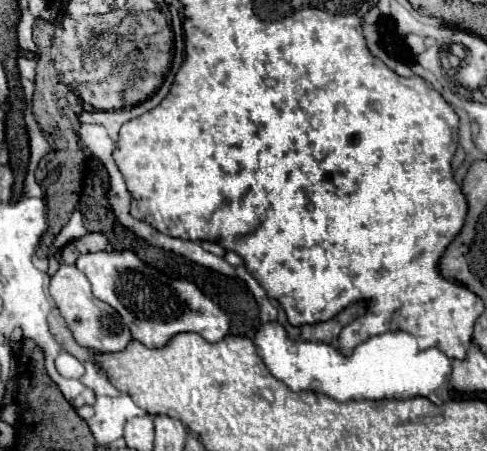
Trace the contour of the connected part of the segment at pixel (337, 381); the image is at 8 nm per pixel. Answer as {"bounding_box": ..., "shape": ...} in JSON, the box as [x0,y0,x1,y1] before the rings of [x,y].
{"bounding_box":[254,323,452,405],"shape":[[[266,323],[256,329],[254,343],[266,369],[282,381],[290,391],[314,391],[324,393],[336,401],[360,401],[360,399],[410,399],[426,397],[434,405],[448,401],[448,381],[452,361],[438,349],[420,351],[416,339],[404,331],[390,331],[356,347],[356,359],[344,357],[338,349],[324,343],[304,343],[286,337],[286,331],[278,323]]]}

